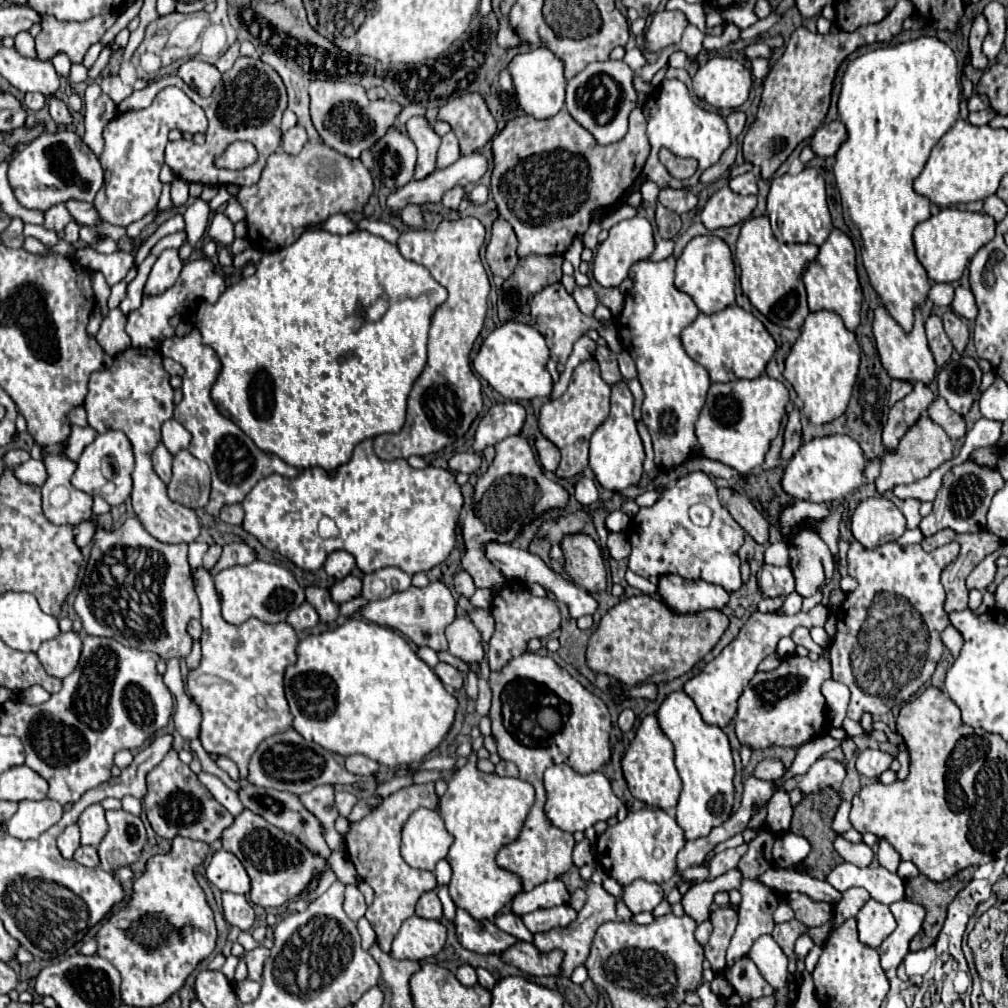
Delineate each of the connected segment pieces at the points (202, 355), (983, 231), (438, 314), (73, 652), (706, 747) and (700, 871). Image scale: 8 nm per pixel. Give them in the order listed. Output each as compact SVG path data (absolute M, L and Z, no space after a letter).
M193 328L187 336L181 336L181 338L179 336L165 338L163 346L161 346L161 354L173 358L175 362L179 362L185 368L185 374L181 376L183 378L183 386L181 386L183 400L175 406L173 418L177 422L181 422L193 436L187 450L195 458L207 462L207 466L211 468L213 488L211 488L211 498L205 506L205 510L209 514L217 516L223 506L241 502L261 478L267 478L275 472L281 476L287 476L287 478L295 478L301 472L299 468L285 464L279 456L261 452L253 444L253 440L233 420L219 414L215 402L211 400L211 386L221 370L221 362L211 346L203 346L201 334L197 328Z
M943 208L939 214L921 222L913 232L917 258L933 282L955 282L963 276L971 258L995 236L995 220L985 214Z
M477 218L443 220L435 230L407 230L399 236L399 252L423 264L431 276L447 288L449 298L435 310L429 330L429 358L407 398L407 420L397 434L375 438L375 454L383 460L427 456L459 440L481 412L481 382L469 366L469 354L483 328L489 298L489 278L479 250L485 242L485 226Z
M65 632L41 644L37 656L49 676L65 678L77 666L81 654L81 634Z
M685 692L669 694L657 710L657 720L663 734L675 746L675 766L683 780L681 798L677 802L677 822L685 830L685 840L703 838L731 816L735 802L735 766L729 740L721 728L703 722L699 710Z
M693 866L693 868L687 868L681 872L677 886L681 886L687 880L707 880L707 876L709 876L709 870L705 866Z

